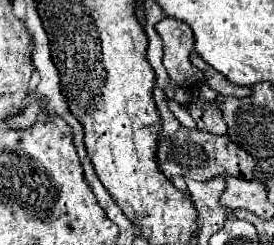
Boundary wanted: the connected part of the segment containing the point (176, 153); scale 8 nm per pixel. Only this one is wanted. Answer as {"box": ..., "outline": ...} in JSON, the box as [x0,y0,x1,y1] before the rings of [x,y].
{"box":[157,126,257,180],"outline":[[[181,126],[173,138],[161,138],[157,146],[157,160],[167,178],[185,176],[193,180],[211,180],[215,176],[237,176],[245,180],[253,180],[253,172],[257,168],[257,160],[231,142],[229,136],[217,136],[211,132],[187,130]]]}

